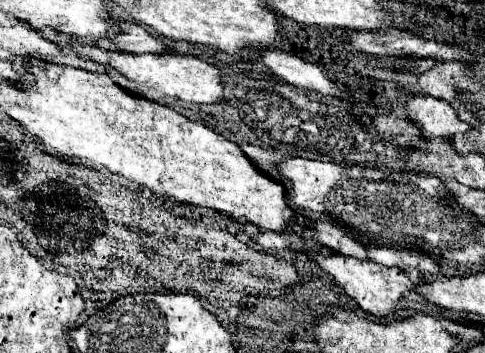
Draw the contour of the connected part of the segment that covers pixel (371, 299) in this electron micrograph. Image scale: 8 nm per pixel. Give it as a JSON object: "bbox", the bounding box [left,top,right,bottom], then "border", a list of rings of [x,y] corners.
{"bbox":[313,253,421,317],"border":[[[315,253],[313,259],[321,265],[323,271],[327,271],[329,275],[333,275],[337,279],[337,283],[347,291],[347,295],[351,295],[357,305],[377,317],[387,317],[391,311],[397,309],[399,301],[401,301],[401,287],[409,287],[413,289],[413,285],[417,285],[417,281],[421,281],[419,273],[407,273],[407,269],[401,267],[383,267],[377,265],[373,261],[359,261],[353,257],[345,257],[339,253],[333,255],[323,255],[323,253]]]}

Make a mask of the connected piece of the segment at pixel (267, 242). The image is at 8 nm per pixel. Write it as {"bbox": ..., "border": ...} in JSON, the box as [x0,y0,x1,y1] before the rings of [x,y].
{"bbox":[239,221,289,249],"border":[[[247,221],[245,223],[239,223],[239,227],[241,227],[243,233],[249,233],[249,239],[251,241],[259,243],[265,249],[289,249],[289,241],[281,233],[275,233],[275,231],[261,233],[257,227],[251,227]]]}

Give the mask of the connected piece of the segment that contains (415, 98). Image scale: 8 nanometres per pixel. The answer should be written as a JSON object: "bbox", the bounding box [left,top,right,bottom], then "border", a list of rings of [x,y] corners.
{"bbox":[405,93,469,137],"border":[[[413,93],[405,103],[405,113],[417,123],[423,137],[453,137],[455,131],[467,131],[469,125],[461,123],[455,109],[431,95]]]}

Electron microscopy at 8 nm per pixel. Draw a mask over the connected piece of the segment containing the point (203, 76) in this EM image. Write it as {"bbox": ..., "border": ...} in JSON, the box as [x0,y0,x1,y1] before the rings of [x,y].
{"bbox":[71,39,223,103],"border":[[[71,39],[71,49],[73,49],[73,53],[77,53],[79,57],[83,57],[87,61],[109,65],[117,73],[125,75],[127,79],[131,79],[139,85],[145,85],[149,89],[155,89],[163,95],[169,95],[169,97],[175,97],[175,99],[181,99],[187,103],[215,103],[223,97],[221,95],[223,87],[219,83],[219,69],[215,65],[209,65],[209,63],[193,57],[193,55],[179,55],[179,53],[131,55],[131,53],[121,53],[121,51],[107,51],[97,45],[77,41],[77,39]]]}

